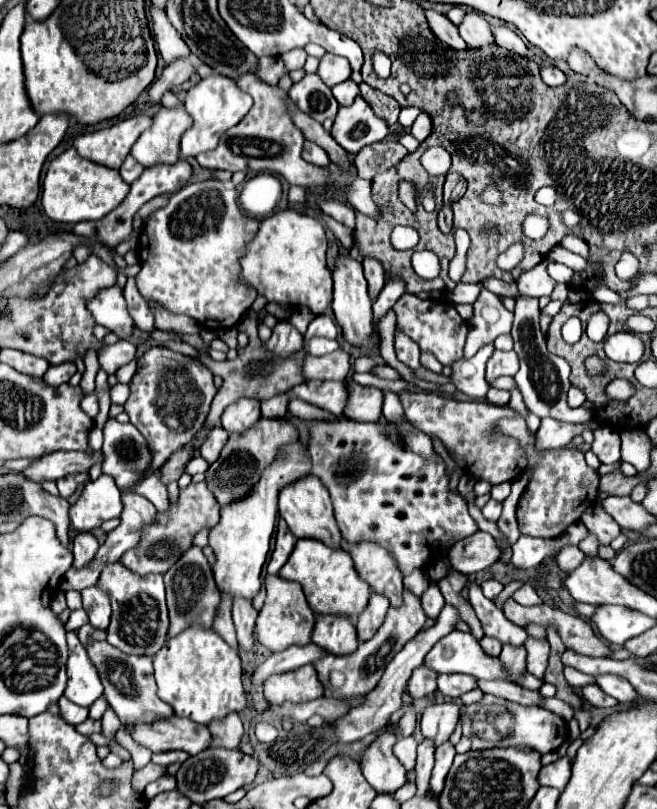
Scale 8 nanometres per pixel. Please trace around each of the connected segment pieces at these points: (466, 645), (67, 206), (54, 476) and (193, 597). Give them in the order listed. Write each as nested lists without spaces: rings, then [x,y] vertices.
[[[454,630],[452,634],[440,638],[434,648],[426,654],[424,666],[434,672],[460,672],[474,678],[502,678],[510,680],[498,658],[490,658],[480,648],[472,634]]]
[[[68,148],[60,156],[56,156],[46,172],[42,182],[42,208],[46,216],[54,222],[76,224],[80,220],[100,220],[110,214],[128,194],[130,186],[122,180],[118,170],[104,168],[82,158],[74,148]]]
[[[52,452],[36,460],[32,466],[24,470],[24,476],[42,482],[42,480],[58,480],[68,474],[88,472],[94,464],[102,462],[102,452]]]
[[[198,546],[186,550],[178,558],[178,562],[168,570],[168,574],[164,574],[164,584],[166,584],[166,598],[170,610],[170,628],[166,638],[174,638],[176,634],[184,632],[186,626],[194,626],[194,624],[200,624],[204,628],[212,626],[216,608],[220,604],[220,592],[216,592],[218,588],[214,584],[210,564]]]

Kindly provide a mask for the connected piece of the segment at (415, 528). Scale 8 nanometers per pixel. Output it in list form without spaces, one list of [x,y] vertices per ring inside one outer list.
[[[348,418],[340,420],[310,420],[308,432],[308,456],[312,460],[312,474],[322,480],[322,484],[328,488],[334,504],[334,516],[340,526],[342,536],[348,542],[360,542],[360,540],[374,540],[388,548],[402,574],[410,574],[414,568],[426,568],[436,562],[440,556],[440,548],[450,538],[460,540],[470,534],[474,534],[476,522],[468,514],[468,506],[462,500],[458,492],[448,490],[448,478],[446,478],[446,464],[442,458],[438,460],[424,460],[422,456],[414,454],[412,450],[396,446],[392,440],[384,438],[384,432],[376,424],[368,422],[352,422]]]

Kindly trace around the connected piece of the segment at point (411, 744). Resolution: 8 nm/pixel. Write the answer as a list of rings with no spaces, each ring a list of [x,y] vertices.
[[[412,736],[400,738],[394,744],[394,754],[396,754],[396,758],[402,762],[402,766],[406,770],[414,770],[414,764],[416,764],[416,746],[418,746],[418,742]]]

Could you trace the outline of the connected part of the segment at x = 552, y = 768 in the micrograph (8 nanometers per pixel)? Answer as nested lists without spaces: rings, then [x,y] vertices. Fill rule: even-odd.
[[[562,756],[562,760],[556,760],[548,766],[542,766],[542,770],[538,774],[538,784],[552,786],[552,788],[558,788],[562,792],[570,780],[570,764],[572,762],[566,756]]]

